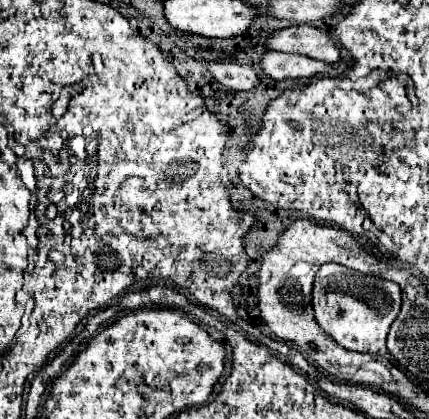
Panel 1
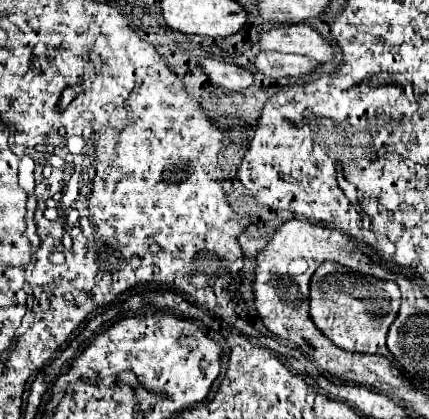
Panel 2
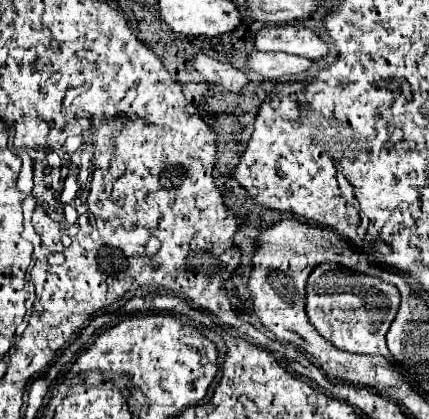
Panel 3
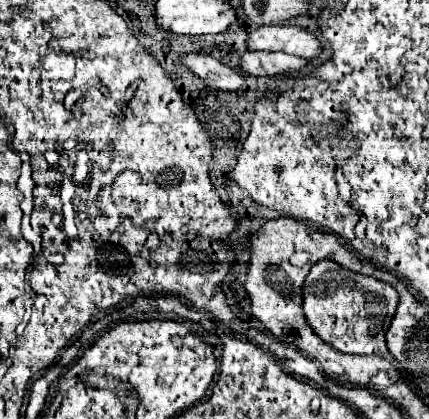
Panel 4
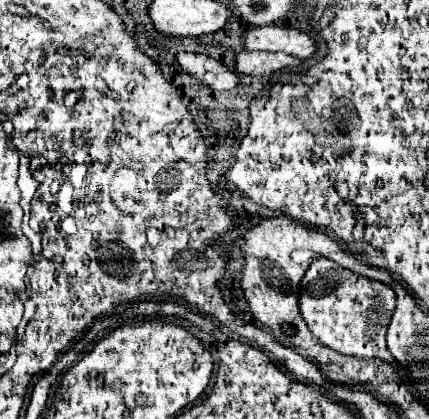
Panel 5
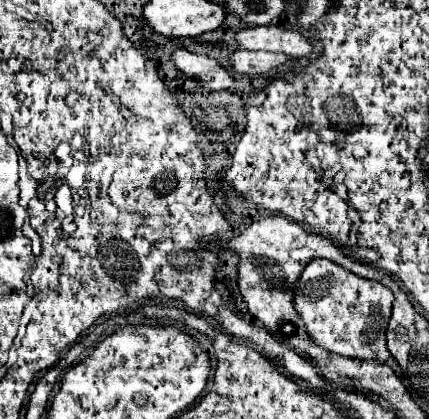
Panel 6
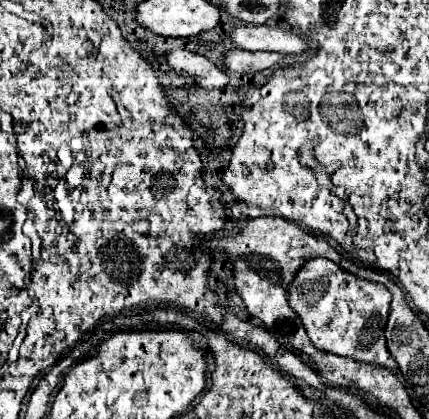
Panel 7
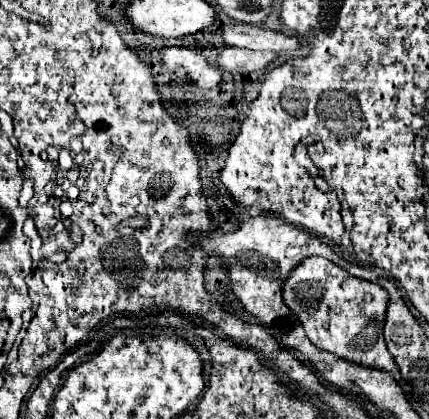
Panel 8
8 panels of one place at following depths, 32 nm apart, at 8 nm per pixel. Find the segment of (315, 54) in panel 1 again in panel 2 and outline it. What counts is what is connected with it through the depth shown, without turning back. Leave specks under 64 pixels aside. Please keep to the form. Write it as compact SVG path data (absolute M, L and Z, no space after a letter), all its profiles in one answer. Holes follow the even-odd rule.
M308 24L276 26L260 32L260 50L302 54L316 62L332 58L332 46Z

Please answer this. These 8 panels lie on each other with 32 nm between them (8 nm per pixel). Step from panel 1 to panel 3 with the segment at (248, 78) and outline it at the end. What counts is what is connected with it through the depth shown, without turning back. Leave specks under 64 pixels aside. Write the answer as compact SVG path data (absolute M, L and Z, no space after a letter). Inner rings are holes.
M194 56L190 60L190 64L194 66L194 70L204 76L204 80L208 84L216 84L220 86L222 90L230 90L230 92L238 92L246 82L248 82L248 76L242 72L242 70L236 70L232 68L230 64L222 64L210 56Z

